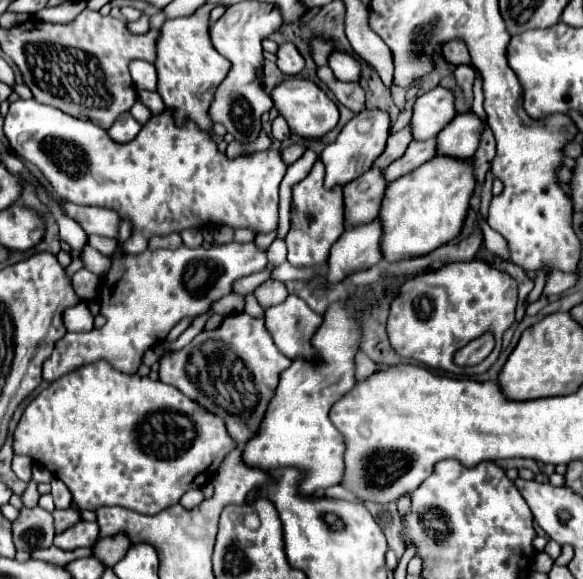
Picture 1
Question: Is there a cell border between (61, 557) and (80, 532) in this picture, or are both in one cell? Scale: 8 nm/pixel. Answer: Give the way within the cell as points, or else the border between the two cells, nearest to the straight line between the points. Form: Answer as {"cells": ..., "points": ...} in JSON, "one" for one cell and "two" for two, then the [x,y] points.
{"cells":"two","points":[[54,544],[57,547],[64,550],[75,550],[77,548],[88,548],[93,546]]}

